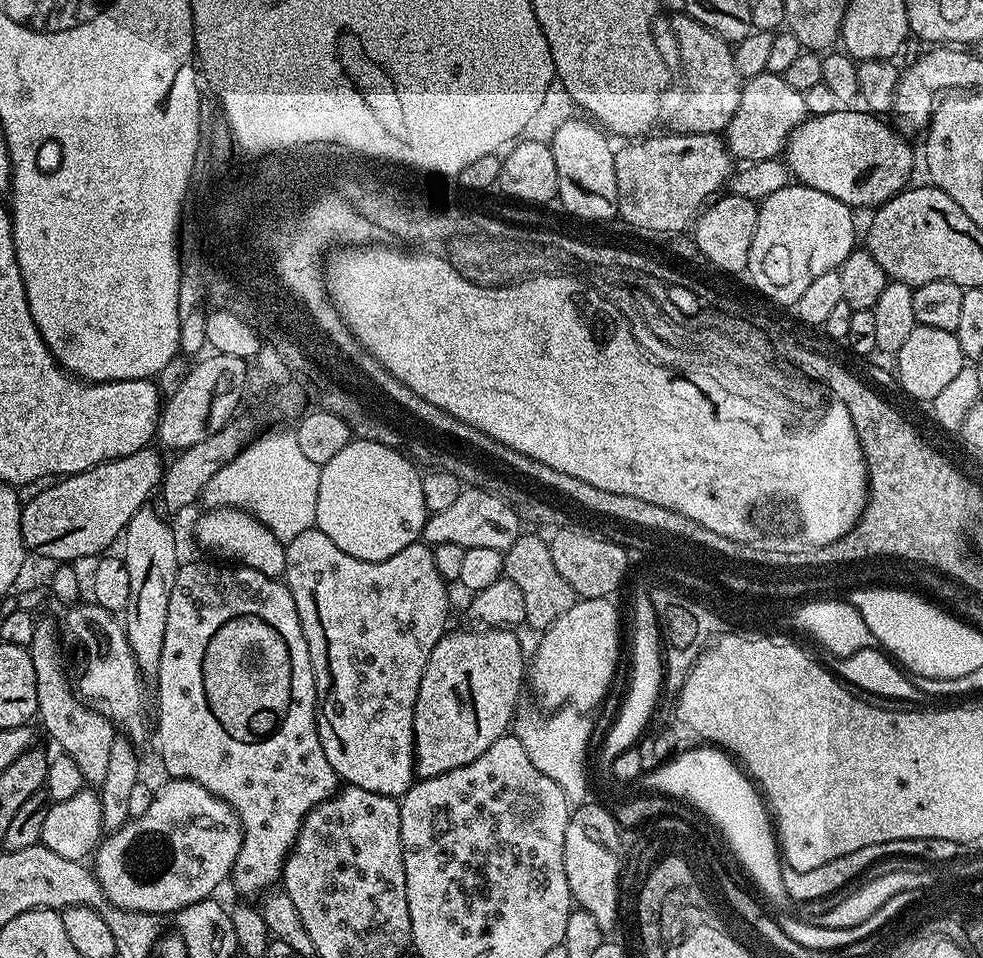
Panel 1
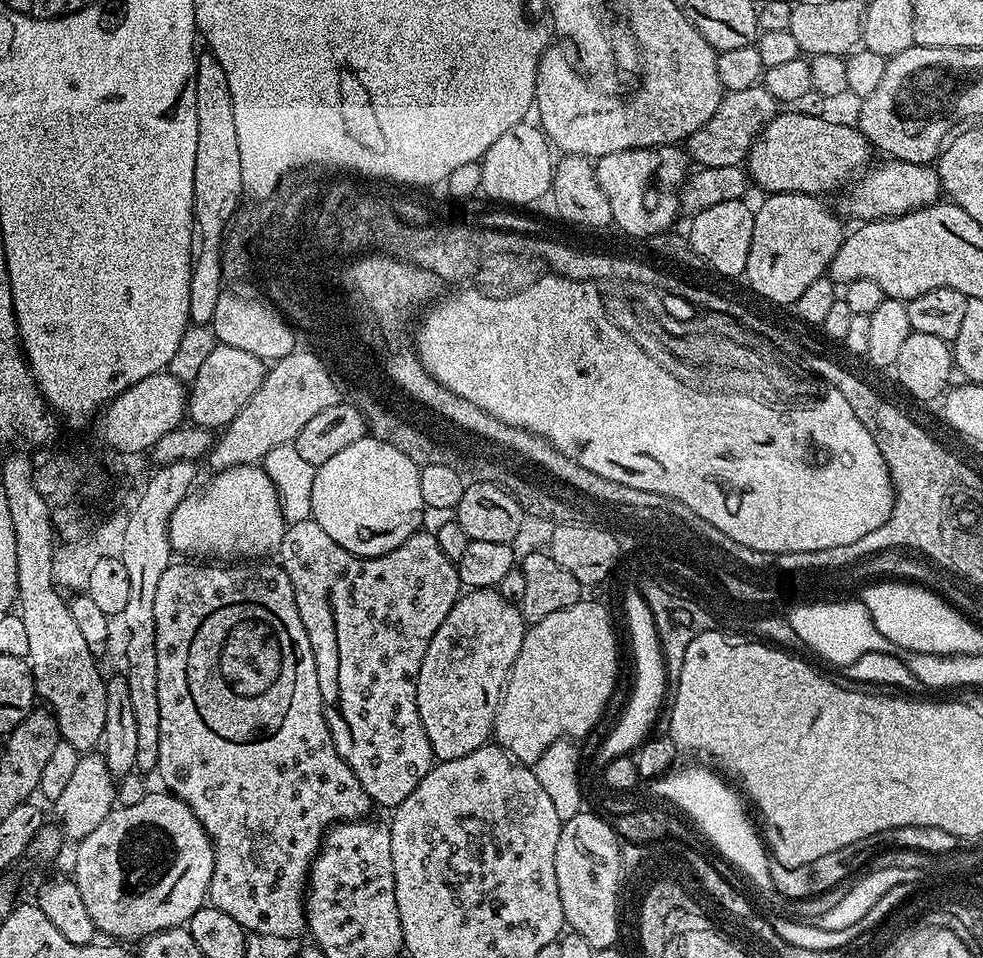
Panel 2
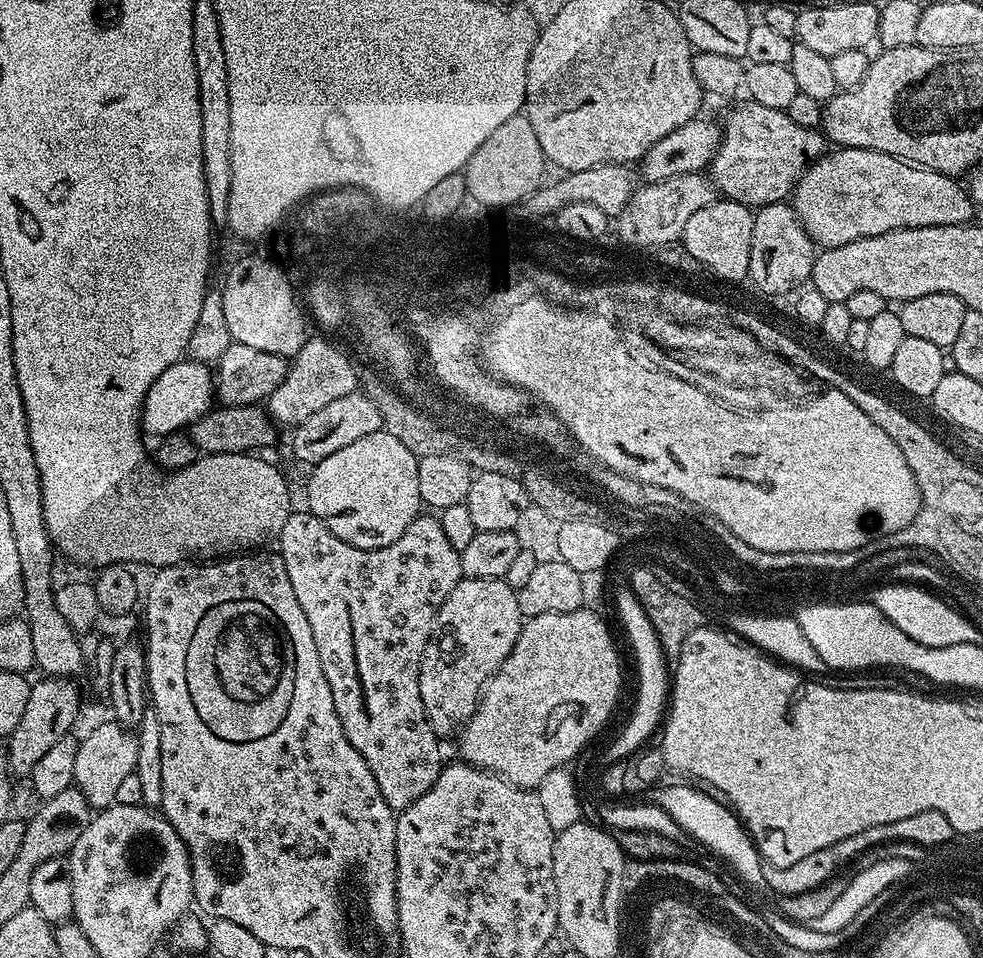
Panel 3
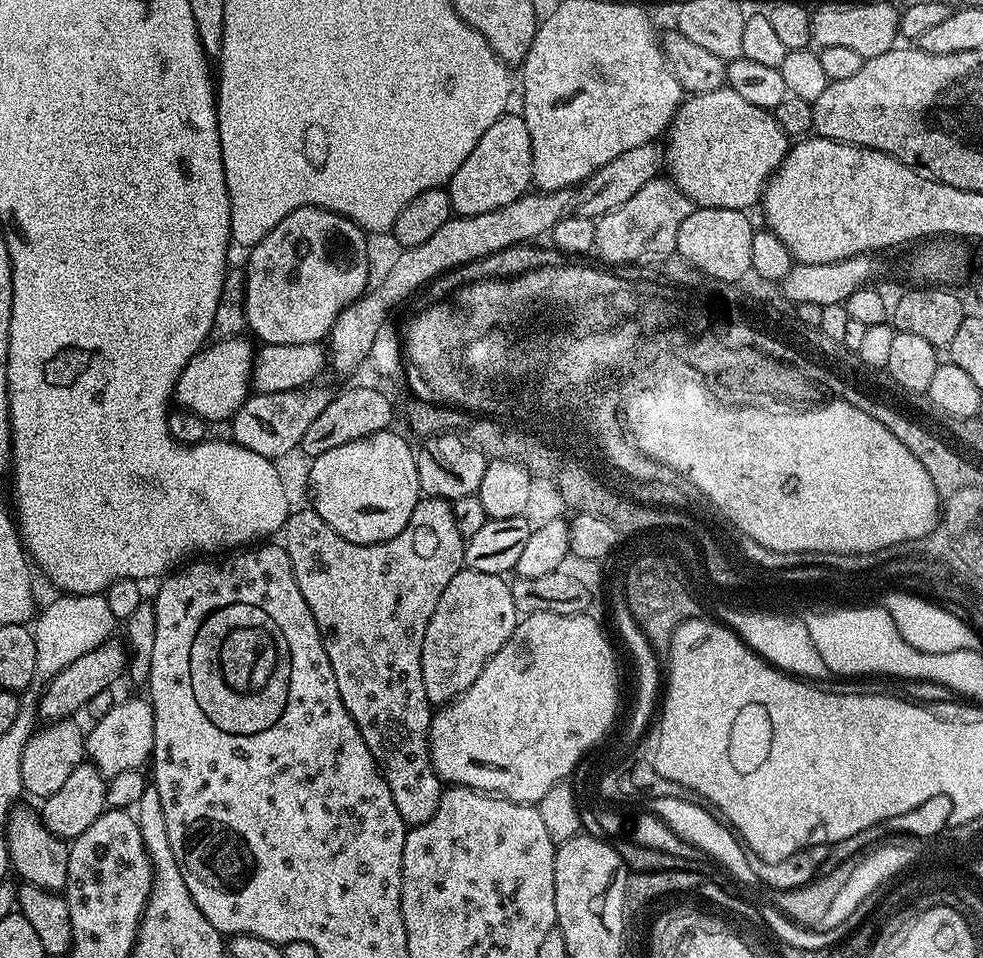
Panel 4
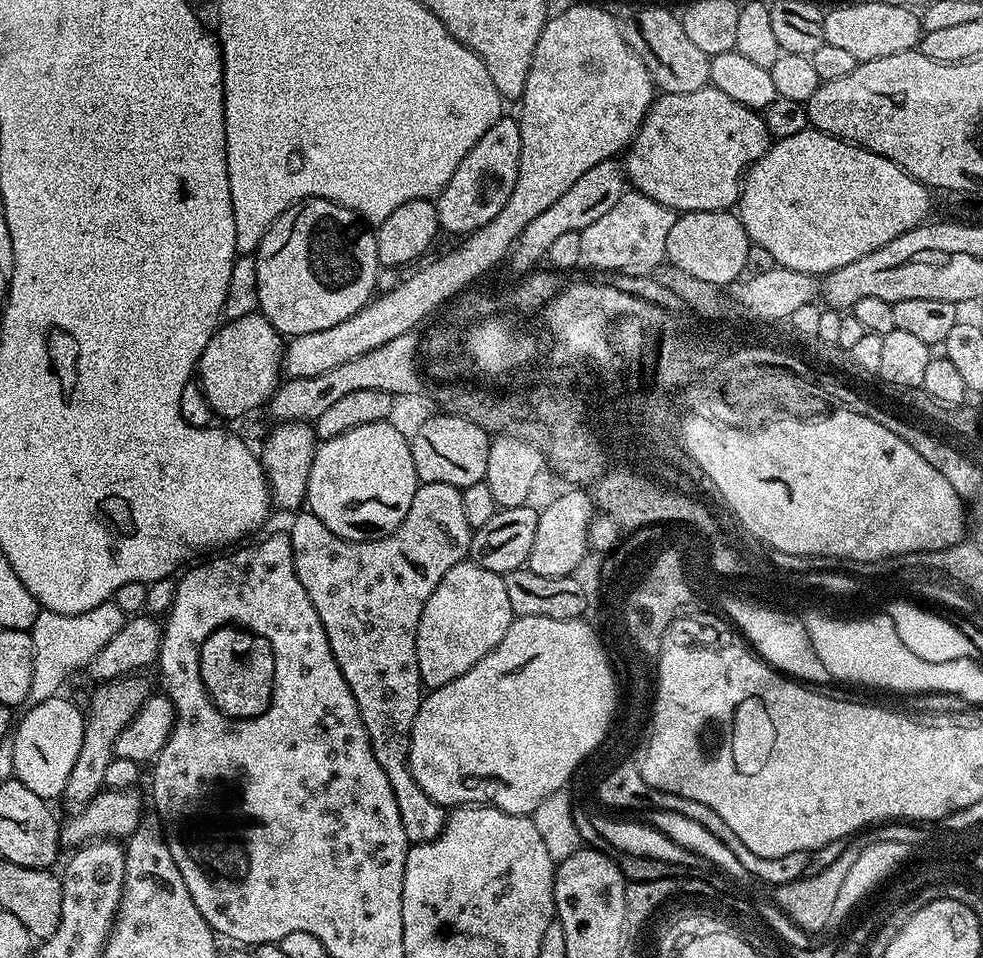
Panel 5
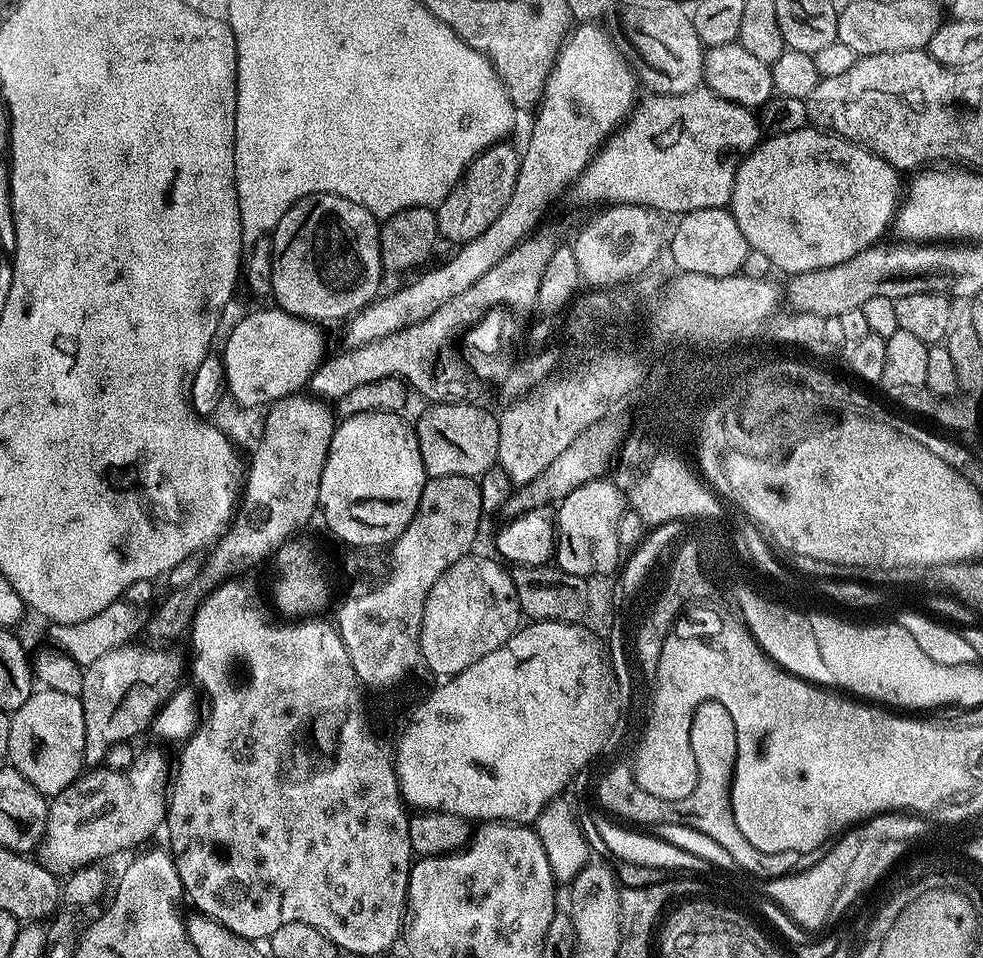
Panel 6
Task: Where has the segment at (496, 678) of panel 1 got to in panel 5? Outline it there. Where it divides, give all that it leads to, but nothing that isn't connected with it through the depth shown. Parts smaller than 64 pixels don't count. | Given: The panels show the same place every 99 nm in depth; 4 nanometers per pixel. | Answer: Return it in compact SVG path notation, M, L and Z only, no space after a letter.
M465 558L462 562L450 566L450 570L442 574L442 582L434 586L434 594L426 598L426 606L418 622L416 649L421 685L428 690L441 688L446 686L446 682L454 682L454 678L466 674L470 666L486 658L486 654L490 654L490 650L494 650L494 646L498 646L498 642L506 638L506 630L510 630L513 619L510 598L506 594L504 577L501 573L486 570L471 558Z

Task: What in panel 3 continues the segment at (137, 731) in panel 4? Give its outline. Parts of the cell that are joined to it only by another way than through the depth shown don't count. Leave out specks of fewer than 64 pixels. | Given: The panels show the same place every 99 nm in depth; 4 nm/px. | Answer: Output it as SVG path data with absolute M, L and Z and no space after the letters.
M115 722L100 724L78 740L78 754L74 758L74 786L94 810L108 808L116 803L120 783L130 778L138 762L136 732Z

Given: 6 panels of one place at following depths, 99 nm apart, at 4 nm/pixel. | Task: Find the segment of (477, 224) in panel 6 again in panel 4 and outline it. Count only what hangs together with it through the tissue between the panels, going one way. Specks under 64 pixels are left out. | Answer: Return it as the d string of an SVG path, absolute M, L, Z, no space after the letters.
M505 114L478 138L478 146L470 150L466 162L458 166L446 191L452 211L458 216L486 214L490 210L498 210L519 196L529 191L532 184L532 147L530 146L530 130L526 130L523 115Z

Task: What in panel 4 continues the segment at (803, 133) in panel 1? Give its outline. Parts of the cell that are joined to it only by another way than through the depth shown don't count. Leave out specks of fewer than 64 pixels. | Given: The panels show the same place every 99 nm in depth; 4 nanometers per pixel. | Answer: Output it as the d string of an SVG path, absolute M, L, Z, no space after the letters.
M722 87L718 90L710 90L709 92L697 92L689 95L687 99L681 103L680 108L676 111L676 117L672 119L672 123L668 126L666 133L666 147L664 148L664 164L666 165L667 175L678 190L682 190L682 194L686 194L686 198L692 200L696 208L721 208L722 210L752 210L752 207L761 203L764 195L764 186L768 179L778 170L778 166L786 158L790 147L790 138L782 130L782 126L778 126L775 115L767 108L759 108L754 106L754 102L746 102L746 98L742 98L737 92L730 87Z

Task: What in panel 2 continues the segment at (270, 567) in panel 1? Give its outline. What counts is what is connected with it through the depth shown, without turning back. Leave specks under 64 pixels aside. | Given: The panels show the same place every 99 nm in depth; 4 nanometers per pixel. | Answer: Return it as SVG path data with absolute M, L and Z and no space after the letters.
M239 464L211 478L200 493L182 498L170 514L168 537L173 553L200 562L256 562L271 557L271 552L279 553L286 521L274 482L263 467Z

